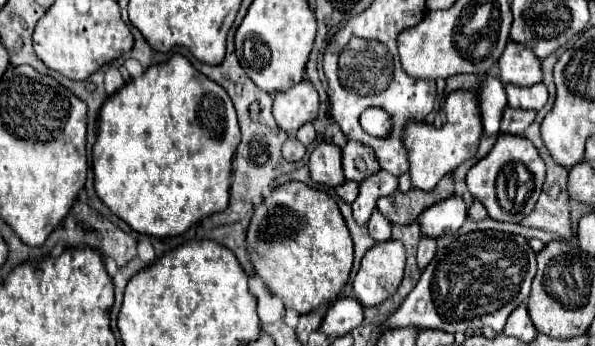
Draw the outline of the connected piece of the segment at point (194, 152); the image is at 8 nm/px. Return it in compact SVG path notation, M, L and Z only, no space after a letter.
M175 53L169 61L165 63L157 63L145 69L145 73L141 77L131 79L129 83L125 83L119 91L115 91L113 95L107 97L107 101L101 107L99 113L99 131L97 131L97 141L93 145L93 173L95 173L95 191L97 197L119 217L123 219L131 229L145 233L145 235L153 235L153 237L173 237L173 235L181 235L185 233L193 223L201 221L203 217L223 211L227 207L229 201L229 175L231 175L231 159L235 155L235 149L241 141L241 133L239 133L239 123L237 123L237 115L235 115L235 107L231 97L227 95L227 91L217 85L215 81L211 81L209 77L205 77L203 73L199 73L191 61L181 55Z

